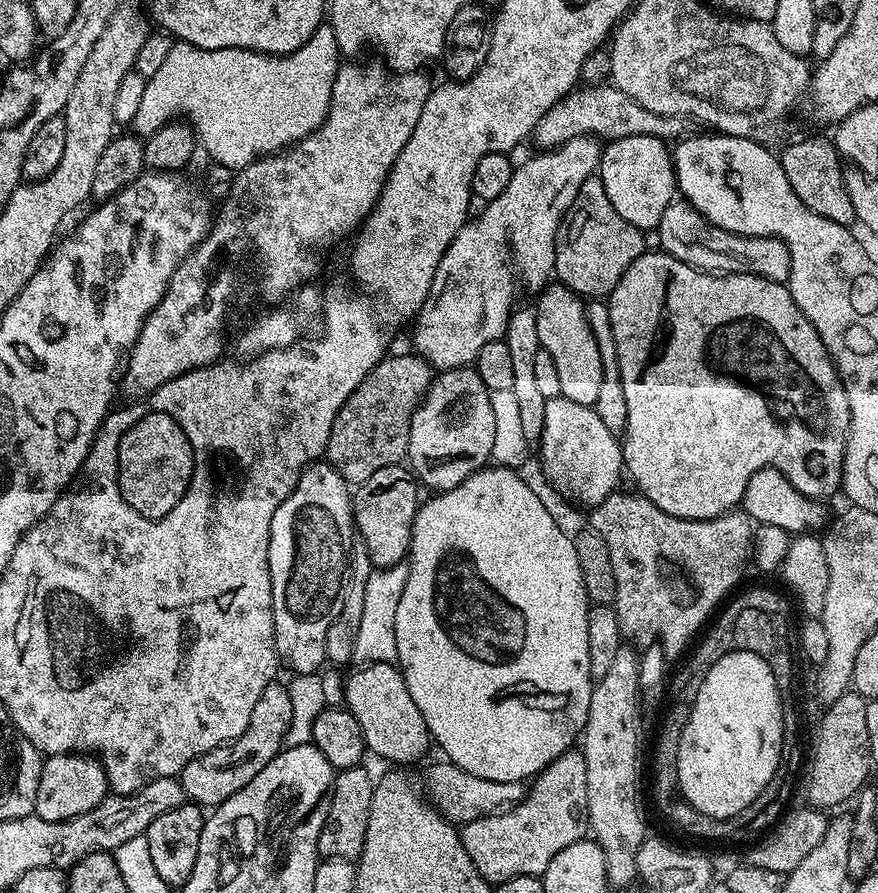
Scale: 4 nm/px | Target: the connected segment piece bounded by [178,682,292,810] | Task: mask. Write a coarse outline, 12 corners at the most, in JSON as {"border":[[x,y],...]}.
{"border":[[262,690],[246,730],[190,762],[185,797],[211,810],[285,747],[292,693]]}

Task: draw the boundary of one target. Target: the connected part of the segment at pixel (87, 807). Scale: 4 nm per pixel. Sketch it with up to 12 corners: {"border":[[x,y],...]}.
{"border":[[88,754],[41,763],[35,815],[62,822],[109,795]]}

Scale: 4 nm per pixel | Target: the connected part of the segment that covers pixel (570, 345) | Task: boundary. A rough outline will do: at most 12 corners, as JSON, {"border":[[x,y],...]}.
{"border":[[559,282],[534,304],[560,394],[593,407],[604,367],[585,301]]}

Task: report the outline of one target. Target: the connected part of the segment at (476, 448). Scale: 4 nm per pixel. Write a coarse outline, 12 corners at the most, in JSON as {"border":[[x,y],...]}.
{"border":[[441,371],[410,422],[406,460],[433,493],[485,467],[492,393]]}

